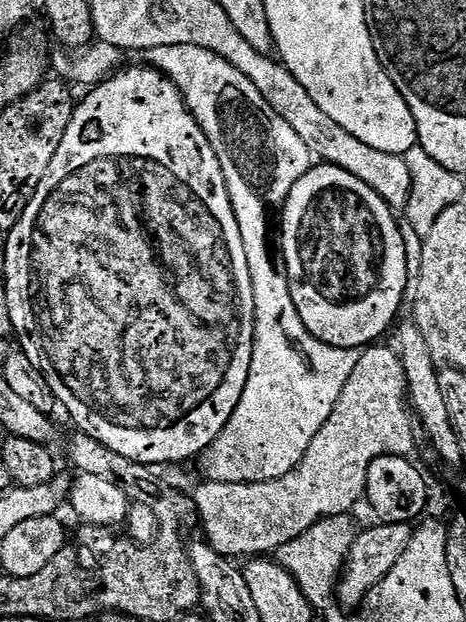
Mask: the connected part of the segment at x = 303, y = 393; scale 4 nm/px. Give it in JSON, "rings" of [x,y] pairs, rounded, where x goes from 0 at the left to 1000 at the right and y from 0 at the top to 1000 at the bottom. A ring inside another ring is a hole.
{"rings":[[[416,72],[313,79],[307,92],[313,106],[354,119],[363,132],[388,148],[399,172],[414,180],[414,190],[453,230],[479,275],[496,333],[513,359],[513,378],[521,378],[530,429],[539,436],[539,468],[547,487],[539,596],[530,622],[521,622],[521,641],[513,641],[513,654],[504,654],[487,686],[479,686],[474,698],[436,730],[438,765],[470,777],[599,770],[635,754],[650,738],[659,719],[667,719],[667,706],[676,706],[676,699],[685,699],[685,686],[702,680],[715,650],[727,641],[745,609],[753,609],[753,596],[762,596],[762,584],[770,584],[777,571],[775,561],[721,561],[663,537],[659,526],[650,526],[650,513],[642,513],[642,500],[633,500],[620,450],[599,431],[590,412],[590,376],[599,368],[590,350],[612,334],[624,301],[642,294],[646,283],[674,264],[676,254],[663,244],[659,230],[650,230],[650,223],[642,223],[642,217],[633,217],[633,211],[624,211],[624,204],[616,204],[605,188],[569,164],[564,153],[556,153],[547,133],[539,133],[521,114],[496,108],[487,95]]]}

